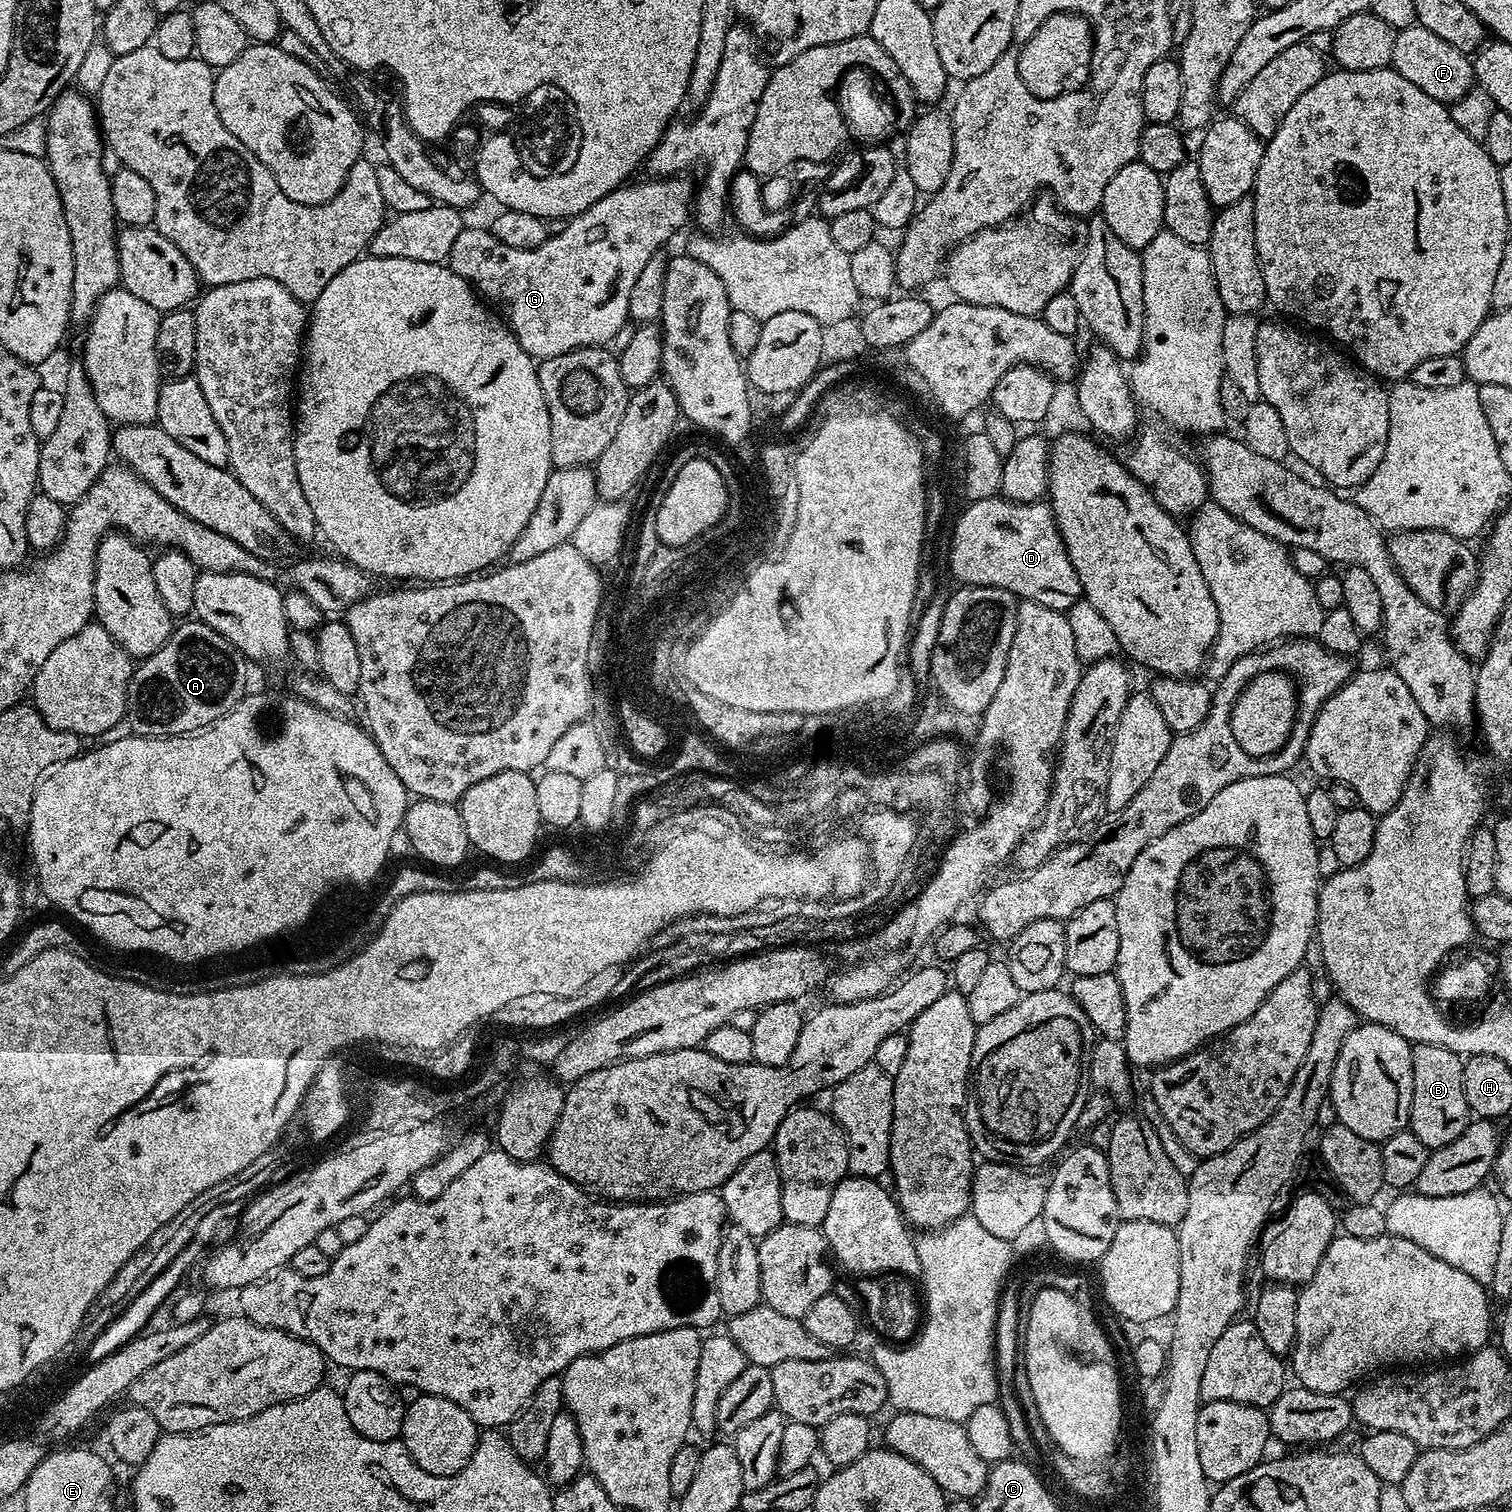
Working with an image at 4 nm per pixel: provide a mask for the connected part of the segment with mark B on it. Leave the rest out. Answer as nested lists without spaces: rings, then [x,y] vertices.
[[[1412,1045],[1412,1101],[1408,1122],[1410,1131],[1429,1150],[1441,1148],[1458,1138],[1470,1122],[1466,1090],[1462,1086],[1464,1060],[1442,1046]]]

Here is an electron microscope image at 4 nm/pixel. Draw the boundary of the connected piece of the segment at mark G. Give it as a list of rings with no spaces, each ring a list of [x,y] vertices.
[[[673,174],[667,178],[648,178],[645,184],[636,184],[633,188],[628,188],[629,186],[618,187],[610,194],[606,194],[606,198],[594,202],[594,206],[582,210],[582,214],[571,217],[561,227],[565,228],[557,236],[556,233],[549,235],[548,240],[542,242],[542,246],[538,246],[534,250],[517,250],[515,246],[505,246],[502,242],[498,242],[498,238],[494,238],[494,234],[487,227],[472,228],[472,226],[465,226],[458,234],[458,239],[454,242],[453,248],[450,249],[446,263],[454,274],[458,274],[466,283],[472,285],[473,289],[499,313],[504,323],[511,328],[518,338],[522,350],[526,350],[526,354],[530,354],[533,360],[537,362],[549,360],[558,354],[566,354],[575,348],[598,348],[611,345],[611,340],[623,330],[624,324],[629,323],[630,294],[634,290],[634,282],[638,279],[638,274],[642,274],[646,262],[650,262],[650,258],[657,256],[661,251],[660,247],[693,215],[694,197],[698,188],[694,180],[692,184],[690,177],[691,175],[688,174]]]

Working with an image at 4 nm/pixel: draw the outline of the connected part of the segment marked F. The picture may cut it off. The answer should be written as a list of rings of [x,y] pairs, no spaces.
[[[1418,22],[1397,31],[1391,67],[1395,68],[1398,74],[1402,74],[1406,82],[1414,82],[1418,90],[1426,90],[1430,98],[1449,106],[1474,87],[1473,61],[1465,53],[1450,46],[1450,42],[1438,38],[1434,30],[1426,30]]]

